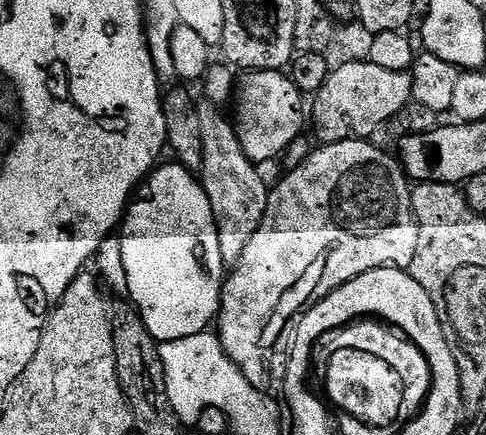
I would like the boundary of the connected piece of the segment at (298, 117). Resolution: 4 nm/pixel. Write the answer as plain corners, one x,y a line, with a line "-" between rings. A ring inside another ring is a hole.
255,70
245,73
234,92
236,116
232,118
239,144
254,164
281,157
290,143
301,135
306,114
302,112
304,96
289,75
278,70

